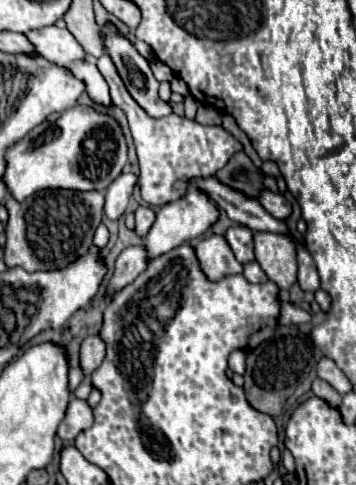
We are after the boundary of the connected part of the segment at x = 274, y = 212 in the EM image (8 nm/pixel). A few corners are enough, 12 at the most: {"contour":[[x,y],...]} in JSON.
{"contour":[[272,191],[260,195],[260,205],[276,219],[290,215],[290,203]]}

